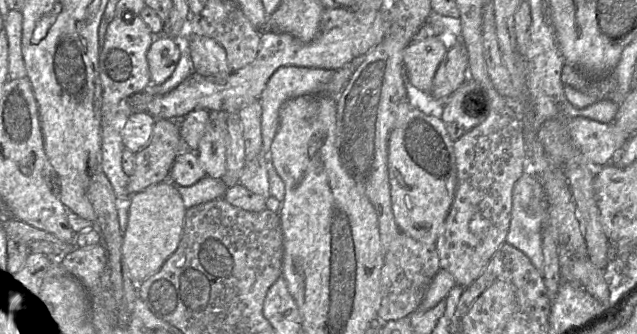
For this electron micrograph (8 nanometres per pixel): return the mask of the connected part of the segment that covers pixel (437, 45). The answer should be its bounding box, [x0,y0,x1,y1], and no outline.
[403,37,447,94]

